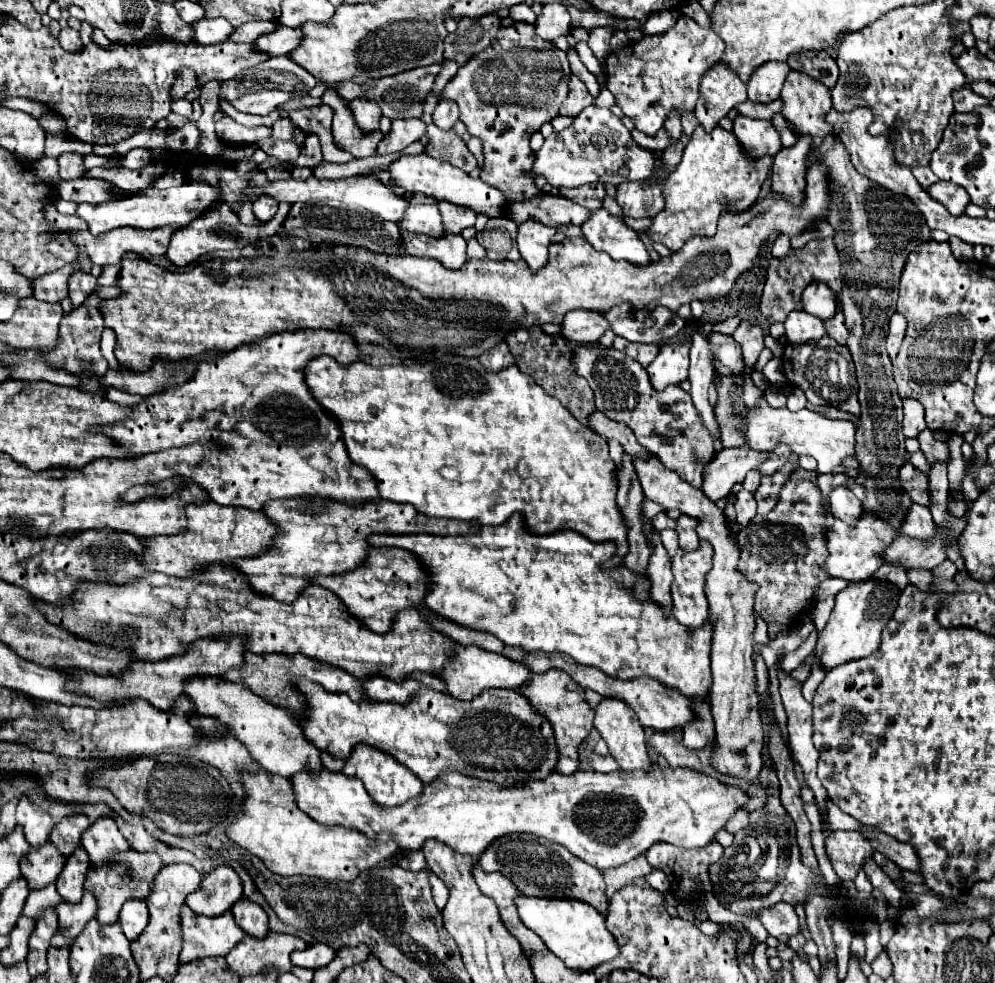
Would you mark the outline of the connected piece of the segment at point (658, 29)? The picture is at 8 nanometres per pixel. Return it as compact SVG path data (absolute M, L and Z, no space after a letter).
M664 11L664 13L656 13L648 19L648 23L644 25L644 33L646 35L656 35L656 33L664 33L668 31L668 27L674 25L674 21L680 17L680 11Z

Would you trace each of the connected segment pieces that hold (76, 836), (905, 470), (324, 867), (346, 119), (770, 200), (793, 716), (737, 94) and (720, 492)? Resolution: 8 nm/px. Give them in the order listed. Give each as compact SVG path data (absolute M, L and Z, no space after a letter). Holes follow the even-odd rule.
M72 815L60 823L54 825L52 833L50 833L50 841L56 845L56 849L62 855L72 855L72 851L76 847L80 847L80 839L82 833L90 827L90 821L84 815Z
M914 465L900 467L900 487L904 487L904 491L908 491L912 501L916 501L920 505L930 505L928 475L920 473Z
M244 769L244 785L248 789L248 797L244 803L244 811L238 815L238 821L226 829L226 835L260 857L264 865L282 877L290 875L308 875L320 877L328 881L346 881L352 883L356 875L376 867L380 861L394 857L400 847L396 843L376 843L360 831L338 825L320 825L314 819L308 819L304 811L296 807L292 785L288 779L272 773L264 773L264 769L250 771Z
M328 89L322 95L322 103L330 105L334 111L332 135L334 135L336 147L352 153L354 157L376 155L376 145L384 137L380 131L372 131L372 135L360 135L360 129L352 119L352 111L348 111L348 101L340 97L336 89Z
M808 161L806 163L806 189L804 189L804 201L802 205L790 205L788 199L776 191L772 191L770 195L766 195L762 201L754 203L752 207L744 209L744 211L726 211L724 215L720 215L720 221L718 221L718 233L714 237L694 237L690 239L680 251L672 253L670 257L660 257L660 261L650 261L648 265L644 267L636 267L628 261L614 261L608 253L604 251L596 251L584 237L574 237L574 239L564 239L562 243L552 243L550 245L550 259L548 263L540 269L540 271L530 271L530 267L524 263L524 259L520 261L492 261L492 259L468 259L460 269L452 271L448 267L444 267L440 261L436 259L428 259L428 257L412 257L412 255L384 255L384 253L372 253L368 249L358 249L358 247L330 247L330 245L322 245L318 247L318 251L310 251L310 259L306 261L304 257L300 255L294 255L294 263L286 265L286 267L276 267L272 269L270 273L262 273L258 277L244 277L244 275L236 275L236 279L232 279L230 273L226 273L222 269L222 263L228 261L228 259L208 259L204 263L196 263L188 273L174 273L174 271L168 271L156 263L152 263L150 259L144 259L140 257L138 253L124 253L122 257L122 269L118 273L118 287L120 287L120 295L116 299L104 299L100 303L100 313L104 315L104 325L110 327L114 333L116 333L116 349L114 349L114 355L118 359L120 365L128 367L128 369L134 369L134 371L146 371L154 357L162 357L162 359L168 359L168 361L176 361L176 359L190 359L202 351L208 351L208 349L222 349L222 351L232 351L234 347L250 341L250 339L256 339L256 337L262 337L262 335L270 335L270 333L280 333L280 331L294 331L294 329L336 329L336 331L346 331L350 333L356 341L358 341L358 347L360 347L360 359L362 361L376 361L376 365L400 365L402 359L388 359L388 357L402 357L402 351L406 353L422 353L422 347L436 347L436 349L446 349L446 351L456 351L457 355L474 358L478 357L482 351L486 349L492 349L498 345L498 341L502 341L502 333L504 331L510 331L510 329L516 329L516 325L520 327L534 327L534 325L544 325L544 323L562 323L564 321L564 315L572 309L592 309L592 311L610 311L614 305L620 305L620 303L632 303L632 307L640 307L640 309L654 309L658 305L664 305L668 307L670 311L676 311L680 305L686 305L694 299L698 301L716 301L720 297L726 297L734 283L738 281L738 277L746 271L752 271L752 267L756 265L758 261L758 255L762 251L764 245L768 245L770 241L770 235L772 239L776 235L788 235L788 237L794 237L794 235L802 235L804 231L808 231L812 225L816 225L818 221L824 221L828 217L828 205L830 205L830 191L828 191L828 165L824 165L822 161ZM420 271L428 271L428 283L424 283L424 279L420 279Z
M780 673L778 675L780 679L780 695L782 695L782 703L784 703L784 709L786 709L786 715L788 715L788 739L790 739L790 751L792 751L792 759L796 765L802 767L802 773L804 773L804 781L806 785L814 791L814 801L816 801L816 807L820 811L820 821L822 825L826 827L826 831L830 833L830 823L828 823L828 809L826 809L826 803L830 801L828 799L828 793L824 791L824 785L820 783L820 779L816 777L816 765L818 765L818 751L814 749L814 743L812 743L812 705L802 697L802 683L792 679L790 675L784 675Z
M716 63L700 81L700 99L694 111L700 125L712 131L730 109L744 101L748 101L746 83L726 63Z
M748 445L736 449L724 449L714 455L714 459L704 467L704 485L702 491L708 499L724 499L734 483L742 483L746 473L756 469L768 459L766 451L750 449Z

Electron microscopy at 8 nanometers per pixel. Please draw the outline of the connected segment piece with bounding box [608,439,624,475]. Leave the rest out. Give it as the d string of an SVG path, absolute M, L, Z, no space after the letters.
M608 439L608 445L610 445L610 457L612 457L614 465L616 465L614 475L618 475L620 469L622 469L622 455L624 455L624 449L620 447L620 443L616 443L616 439Z

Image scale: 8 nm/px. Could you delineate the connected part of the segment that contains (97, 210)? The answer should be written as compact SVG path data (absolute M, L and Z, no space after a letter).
M192 181L186 185L182 183L180 187L170 187L166 191L144 189L138 195L112 201L112 203L104 203L104 205L94 205L94 207L88 203L80 203L76 209L76 215L88 223L88 231L92 231L92 235L102 235L116 227L126 227L126 225L136 227L136 229L158 229L164 225L186 227L192 219L202 215L206 209L218 205L220 201L222 201L220 189L214 189L208 183Z

